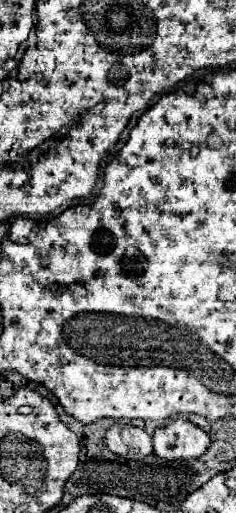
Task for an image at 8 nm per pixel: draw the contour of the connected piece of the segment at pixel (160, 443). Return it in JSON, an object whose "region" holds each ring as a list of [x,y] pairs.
{"region":[[[173,419],[169,425],[155,429],[153,447],[161,459],[191,459],[199,457],[209,447],[209,435],[187,419]]]}

